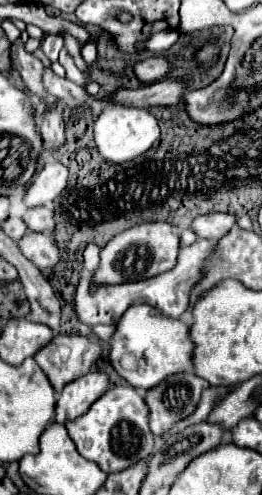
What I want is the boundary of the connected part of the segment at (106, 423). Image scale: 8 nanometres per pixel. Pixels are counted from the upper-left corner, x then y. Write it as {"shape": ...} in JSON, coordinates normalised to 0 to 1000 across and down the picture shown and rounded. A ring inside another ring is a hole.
{"shape":[[[492,776],[416,784],[309,844],[256,853],[256,873],[302,917],[385,941],[393,954],[462,954],[584,917],[584,877],[561,857],[553,804]]]}

